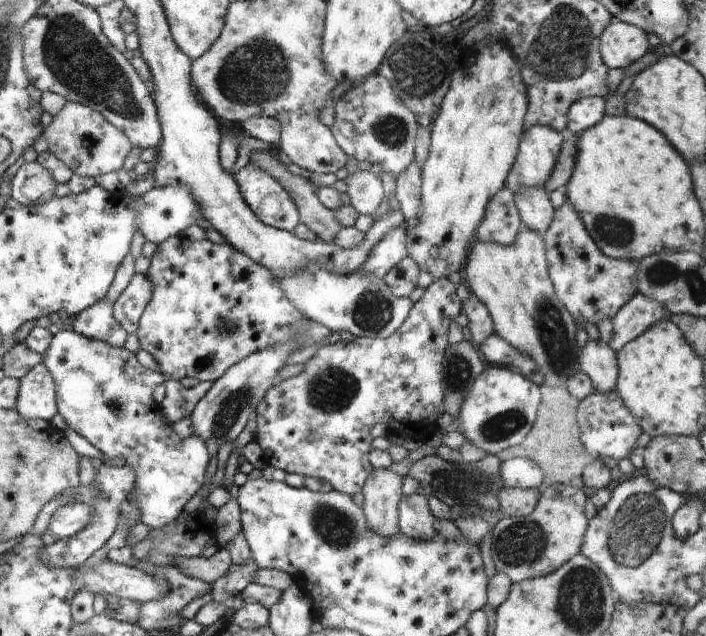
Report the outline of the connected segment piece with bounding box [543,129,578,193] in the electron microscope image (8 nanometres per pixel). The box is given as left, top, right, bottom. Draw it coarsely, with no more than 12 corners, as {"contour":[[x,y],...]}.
{"contour":[[562,130],[558,160],[543,189],[564,188],[576,166],[577,135]]}

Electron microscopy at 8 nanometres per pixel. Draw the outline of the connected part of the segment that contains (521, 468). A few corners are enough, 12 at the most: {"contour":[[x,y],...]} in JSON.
{"contour":[[524,457],[501,463],[504,487],[539,489],[540,466]]}

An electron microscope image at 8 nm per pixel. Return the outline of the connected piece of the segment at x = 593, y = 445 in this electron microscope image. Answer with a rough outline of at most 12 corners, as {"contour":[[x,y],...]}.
{"contour":[[617,391],[578,403],[584,453],[622,460],[642,434]]}

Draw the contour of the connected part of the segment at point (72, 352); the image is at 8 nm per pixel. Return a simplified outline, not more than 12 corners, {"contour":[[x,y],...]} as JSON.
{"contour":[[61,328],[58,414],[134,468],[139,521],[174,522],[210,454],[162,420],[162,374]]}

